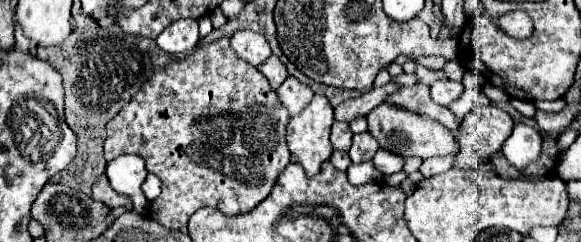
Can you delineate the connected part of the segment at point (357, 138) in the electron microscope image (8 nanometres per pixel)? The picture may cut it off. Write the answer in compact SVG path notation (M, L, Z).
M359 133L359 135L353 135L353 145L349 149L349 157L353 163L371 161L373 155L377 153L377 149L379 149L379 145L369 133Z

